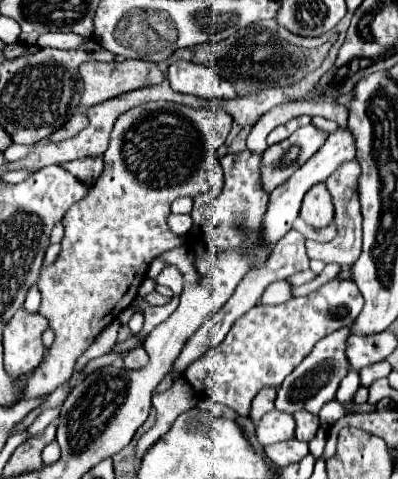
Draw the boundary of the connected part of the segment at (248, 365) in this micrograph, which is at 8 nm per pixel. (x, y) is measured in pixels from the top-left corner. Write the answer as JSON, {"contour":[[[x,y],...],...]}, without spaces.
{"contour":[[[331,279],[317,291],[313,291],[305,297],[293,297],[281,305],[257,305],[233,323],[233,327],[223,343],[219,343],[217,347],[211,347],[205,355],[201,355],[201,359],[193,361],[185,369],[183,375],[191,387],[205,389],[205,395],[209,395],[211,399],[231,407],[241,417],[247,417],[253,397],[263,387],[275,387],[275,389],[281,387],[283,379],[309,355],[309,351],[315,347],[315,343],[319,339],[323,339],[325,335],[329,335],[329,331],[335,331],[337,327],[351,325],[357,319],[357,315],[361,313],[361,307],[363,307],[361,293],[351,279],[345,279],[345,281]]]}

